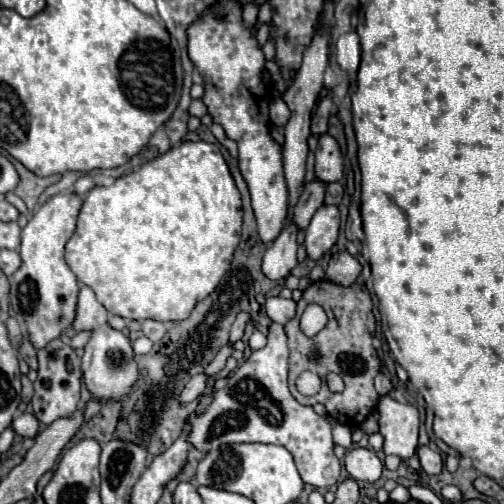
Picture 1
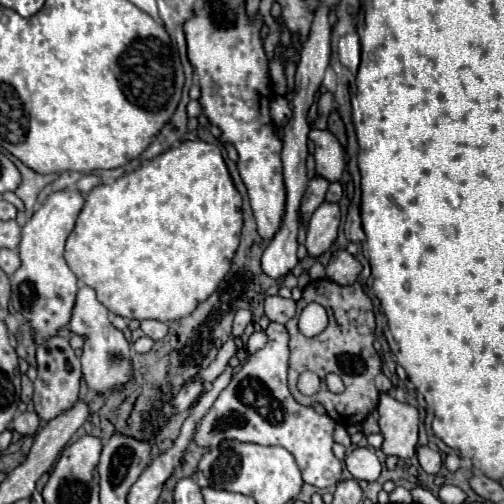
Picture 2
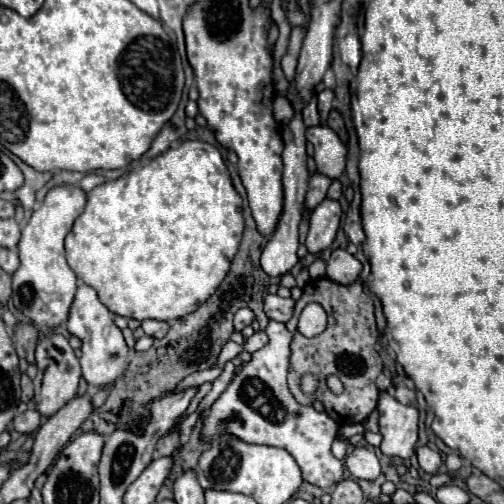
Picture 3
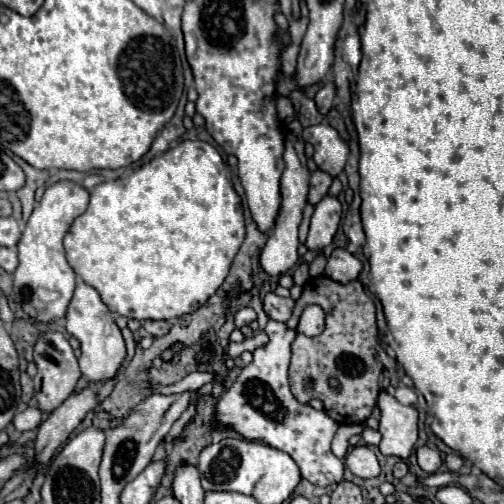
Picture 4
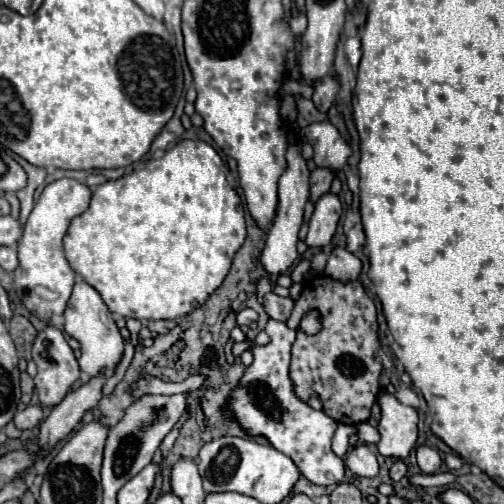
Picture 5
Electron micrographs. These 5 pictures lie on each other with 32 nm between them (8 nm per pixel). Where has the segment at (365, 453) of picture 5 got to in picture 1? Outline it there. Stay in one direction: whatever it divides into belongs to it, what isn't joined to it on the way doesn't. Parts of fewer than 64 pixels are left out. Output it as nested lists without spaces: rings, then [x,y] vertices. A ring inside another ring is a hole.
[[[352,448],[344,456],[346,470],[354,480],[364,480],[364,482],[376,482],[382,474],[382,462],[374,454],[374,450],[368,448]]]

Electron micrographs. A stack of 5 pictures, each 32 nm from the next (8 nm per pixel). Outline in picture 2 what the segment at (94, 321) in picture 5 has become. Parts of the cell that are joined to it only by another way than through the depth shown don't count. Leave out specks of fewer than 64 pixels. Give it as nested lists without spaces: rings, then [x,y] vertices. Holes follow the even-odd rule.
[[[80,286],[82,290],[78,290],[76,294],[76,302],[74,302],[74,310],[72,310],[72,318],[68,328],[78,334],[84,336],[84,348],[82,348],[82,374],[84,380],[90,388],[94,388],[96,392],[112,392],[112,388],[118,388],[120,384],[124,384],[124,380],[128,380],[128,372],[132,372],[132,362],[130,362],[130,344],[126,342],[124,334],[114,328],[110,324],[108,318],[108,310],[106,306],[102,306],[96,298],[96,292],[90,286]]]

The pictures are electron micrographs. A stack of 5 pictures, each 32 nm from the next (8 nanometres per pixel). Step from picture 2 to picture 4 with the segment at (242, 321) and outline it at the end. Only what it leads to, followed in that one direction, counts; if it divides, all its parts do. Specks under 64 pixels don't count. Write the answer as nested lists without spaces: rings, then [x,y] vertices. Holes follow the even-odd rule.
[[[242,308],[238,314],[236,314],[236,328],[242,328],[250,322],[256,320],[256,312],[252,308]]]

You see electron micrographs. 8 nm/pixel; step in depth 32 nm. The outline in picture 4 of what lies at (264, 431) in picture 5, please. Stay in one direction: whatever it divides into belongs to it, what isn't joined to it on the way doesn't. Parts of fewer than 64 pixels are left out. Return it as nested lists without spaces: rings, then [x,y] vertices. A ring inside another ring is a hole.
[[[268,320],[264,332],[268,334],[270,342],[254,350],[252,364],[244,366],[236,384],[222,394],[216,406],[216,420],[224,426],[236,428],[246,440],[266,442],[268,446],[290,454],[298,464],[302,478],[316,486],[332,486],[342,482],[344,462],[338,460],[330,450],[330,442],[338,430],[338,424],[326,412],[318,412],[308,404],[300,404],[290,392],[288,364],[290,344],[294,342],[296,332],[276,320]]]

